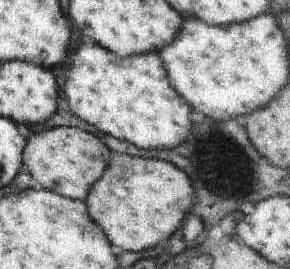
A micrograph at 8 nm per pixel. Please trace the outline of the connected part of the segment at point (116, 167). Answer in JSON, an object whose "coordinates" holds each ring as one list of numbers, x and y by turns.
{"coordinates":[[111,152,103,176,91,185,84,202,112,245,141,252,155,248,182,225,195,202,195,191,186,173,170,162]]}

